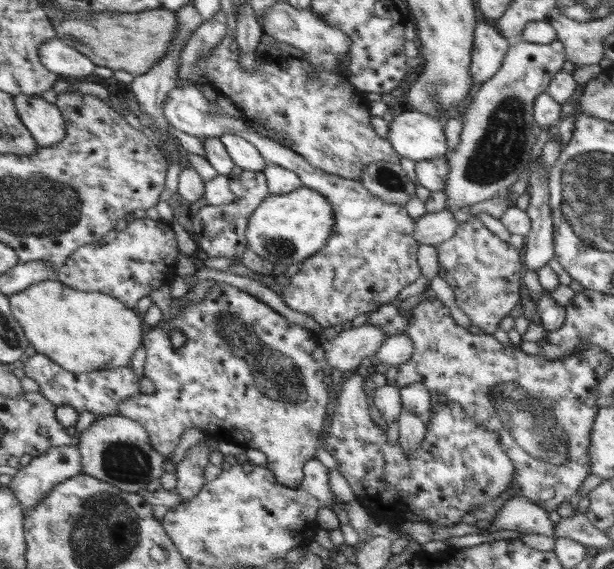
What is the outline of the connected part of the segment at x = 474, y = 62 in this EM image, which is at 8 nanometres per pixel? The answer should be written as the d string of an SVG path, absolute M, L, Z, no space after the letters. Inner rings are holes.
M478 18L469 56L469 73L474 88L482 85L498 70L507 48L506 38L493 27L492 22Z

